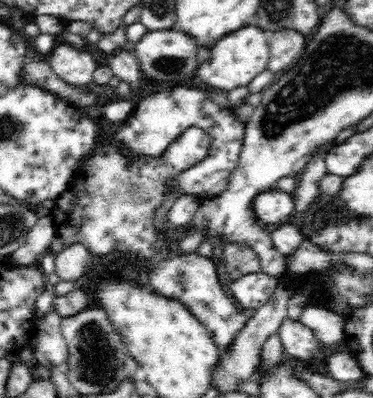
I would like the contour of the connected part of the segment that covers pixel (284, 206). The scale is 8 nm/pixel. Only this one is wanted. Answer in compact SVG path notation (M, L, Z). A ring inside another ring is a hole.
M270 189L256 196L253 207L258 221L265 224L276 224L276 222L287 222L292 218L295 203L292 194Z

